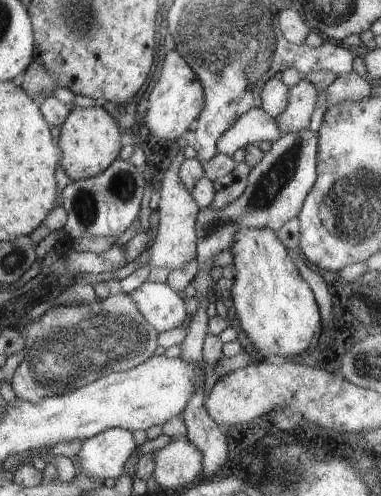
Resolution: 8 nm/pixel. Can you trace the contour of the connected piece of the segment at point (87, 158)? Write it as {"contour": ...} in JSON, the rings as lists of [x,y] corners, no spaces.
{"contour":[[[101,103],[93,108],[74,108],[62,124],[60,132],[61,164],[70,180],[86,180],[104,172],[114,160],[125,143],[122,129]]]}

